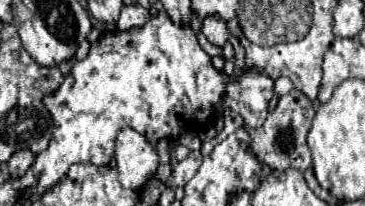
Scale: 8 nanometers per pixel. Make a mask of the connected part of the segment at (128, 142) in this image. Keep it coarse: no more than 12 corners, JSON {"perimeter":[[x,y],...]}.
{"perimeter":[[134,128],[116,138],[124,188],[140,190],[156,176],[156,146]]}

